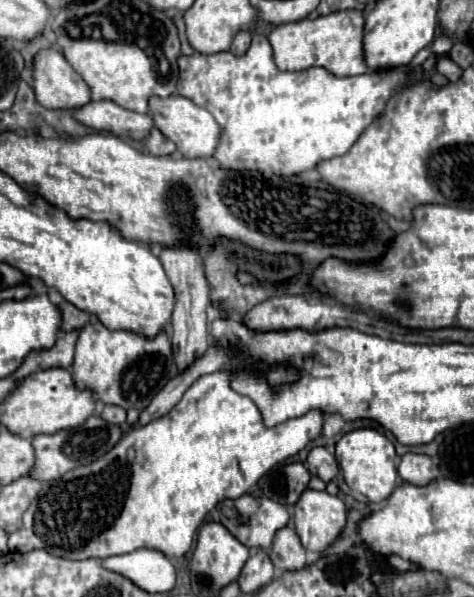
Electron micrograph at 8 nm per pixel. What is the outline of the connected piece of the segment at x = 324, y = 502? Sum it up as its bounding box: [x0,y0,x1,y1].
[294,489,346,551]

